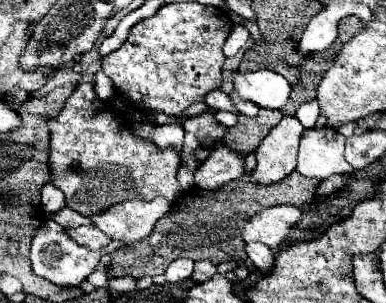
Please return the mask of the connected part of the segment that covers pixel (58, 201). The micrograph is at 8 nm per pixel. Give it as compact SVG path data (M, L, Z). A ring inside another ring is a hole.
M51 181L41 189L41 205L43 205L45 213L53 215L53 213L57 213L57 211L61 211L65 207L65 201L63 201L61 195L63 193L57 187L53 187Z

